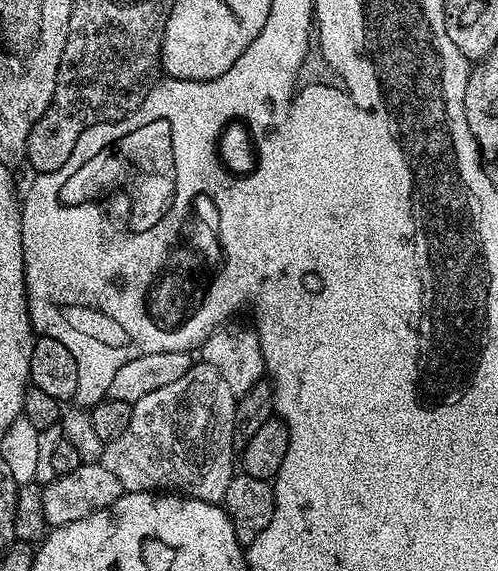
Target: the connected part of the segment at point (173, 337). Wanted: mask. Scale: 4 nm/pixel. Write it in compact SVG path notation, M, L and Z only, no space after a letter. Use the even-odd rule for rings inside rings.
M165 76L163 79L157 80L156 86L150 91L150 95L146 95L146 99L142 103L142 107L138 107L129 117L123 117L121 121L108 121L104 125L95 125L86 131L82 131L80 136L80 145L74 143L74 151L76 158L74 163L79 163L80 169L84 169L84 173L112 173L112 169L116 169L116 173L124 173L124 165L132 165L132 161L136 161L136 165L156 165L156 169L160 169L160 173L164 173L164 177L160 177L160 181L164 181L164 185L156 185L156 189L152 189L152 193L148 193L148 197L156 197L156 201L164 201L164 205L171 205L172 209L164 209L164 221L156 221L156 225L152 225L152 229L140 229L140 233L136 233L136 237L104 237L104 229L124 229L124 221L128 221L128 217L124 217L124 213L112 213L112 217L108 217L108 213L104 213L104 209L112 209L112 205L100 205L100 209L92 209L92 205L88 205L88 209L84 209L84 213L68 213L68 209L64 209L64 213L60 213L60 205L56 205L56 201L60 201L60 189L64 189L59 178L48 173L36 173L33 176L32 186L28 189L28 194L23 194L22 208L20 210L20 226L23 229L23 255L24 255L24 286L26 287L26 295L28 296L28 318L32 320L32 328L41 337L53 337L58 339L58 343L64 344L66 351L70 351L70 355L74 355L74 359L78 363L78 391L76 392L74 401L81 409L91 410L93 405L97 405L99 401L108 397L108 388L110 382L114 379L114 374L118 372L118 367L122 367L122 363L130 363L130 359L138 359L138 355L150 355L154 351L192 351L203 346L207 339L209 330L201 327L181 330L177 334L166 334L156 329L149 316L146 313L142 298L144 298L144 290L152 278L153 270L158 266L158 262L164 257L166 246L172 242L173 232L180 222L182 211L190 196L195 191L218 191L218 187L226 187L230 189L230 181L249 181L260 173L260 164L264 162L264 155L260 152L260 141L258 134L252 129L252 121L248 121L248 117L239 117L238 114L232 113L232 117L226 117L216 111L210 111L212 105L210 101L198 99L198 93L192 93L192 81L186 79L174 79ZM206 119L216 127L217 131L208 131L204 129ZM116 153L120 153L120 157L124 157L124 153L128 153L128 161L124 161L124 165L120 165L120 157L116 157ZM60 289L60 301L64 299L64 293L68 293L68 305L74 305L74 309L48 309L46 303L42 303L44 295L54 295Z

